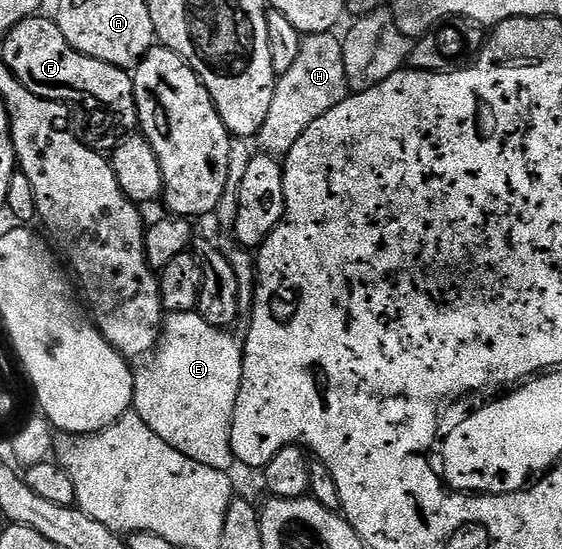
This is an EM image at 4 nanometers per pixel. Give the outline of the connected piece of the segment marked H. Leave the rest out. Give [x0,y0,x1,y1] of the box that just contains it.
[256,33,347,157]

